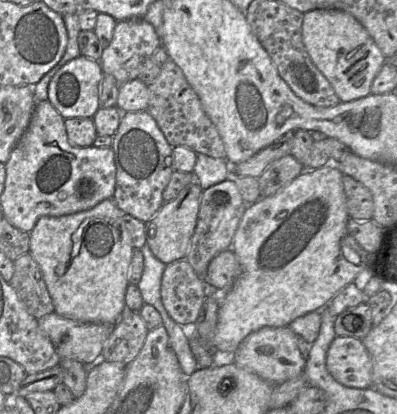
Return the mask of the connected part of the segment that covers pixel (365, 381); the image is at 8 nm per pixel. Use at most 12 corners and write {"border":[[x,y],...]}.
{"border":[[336,336],[326,367],[346,387],[372,387],[361,339]]}

